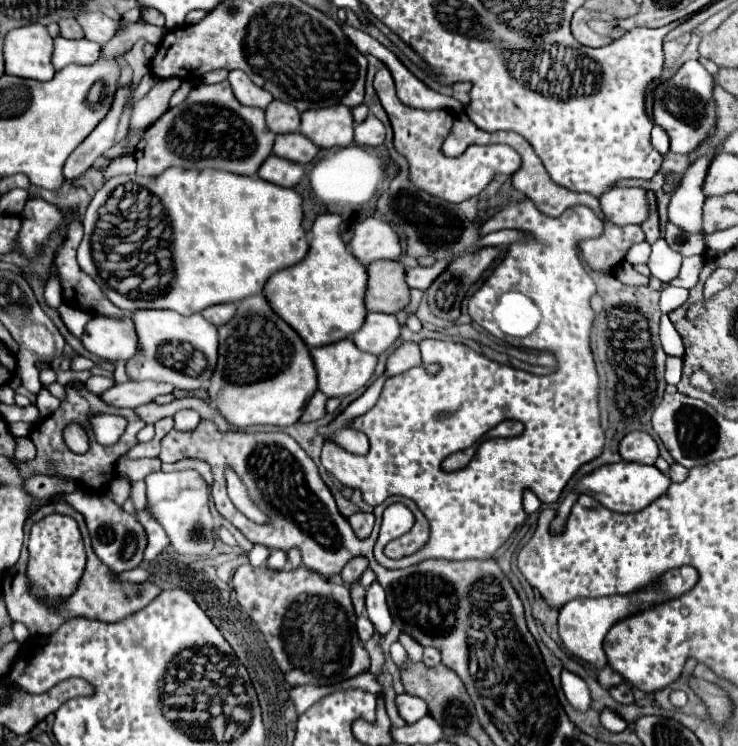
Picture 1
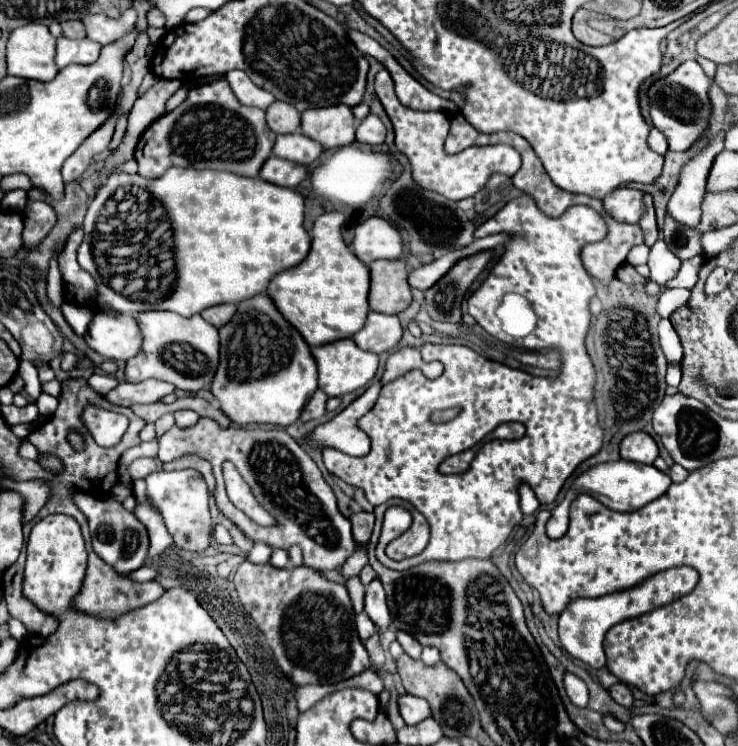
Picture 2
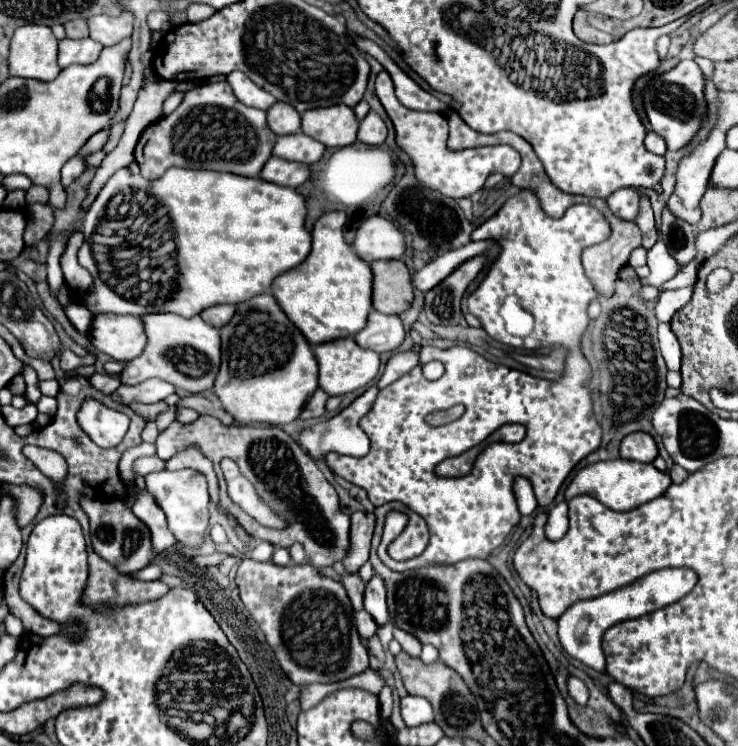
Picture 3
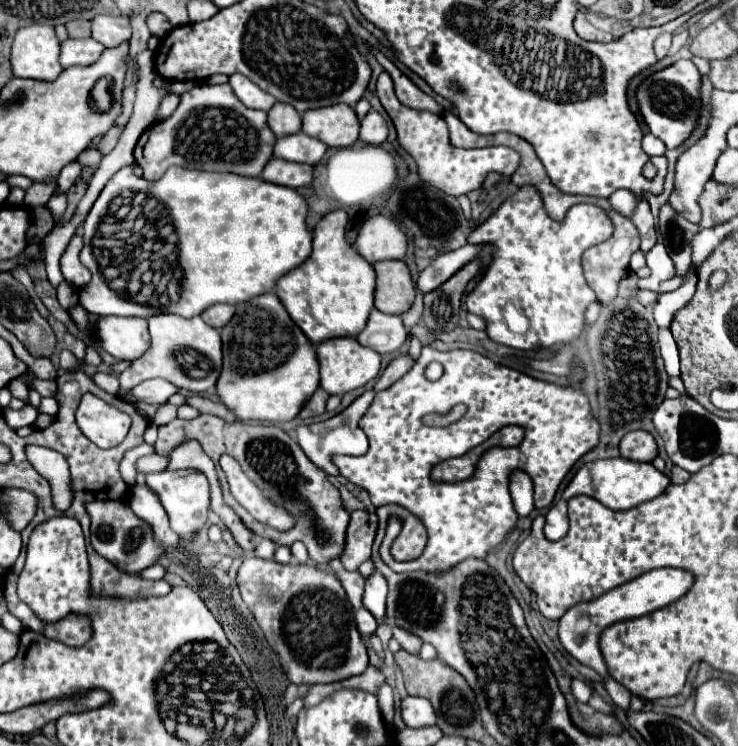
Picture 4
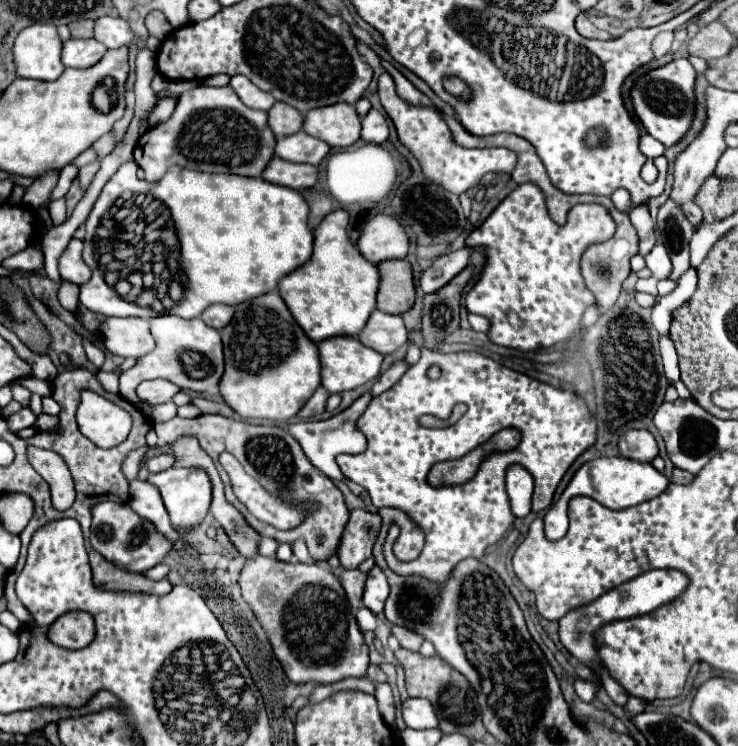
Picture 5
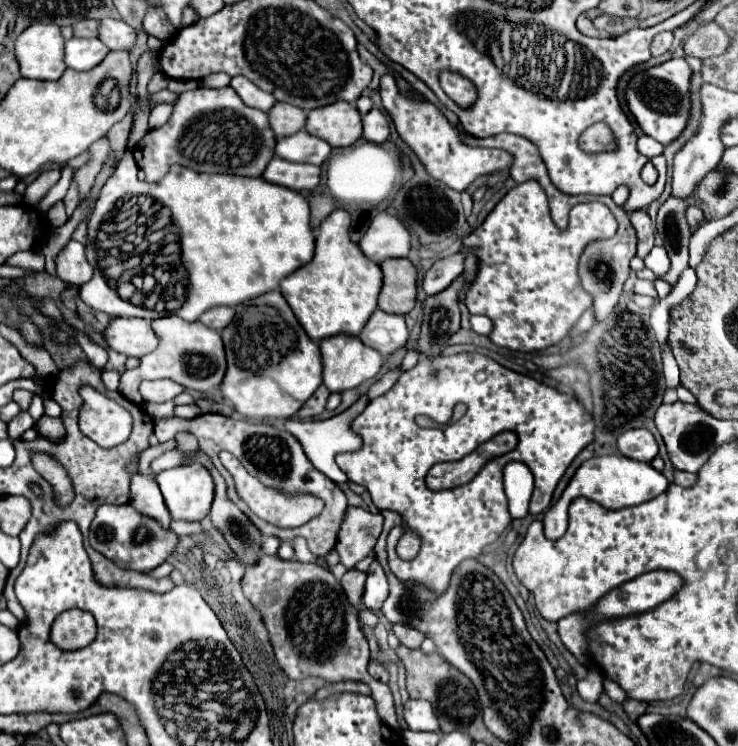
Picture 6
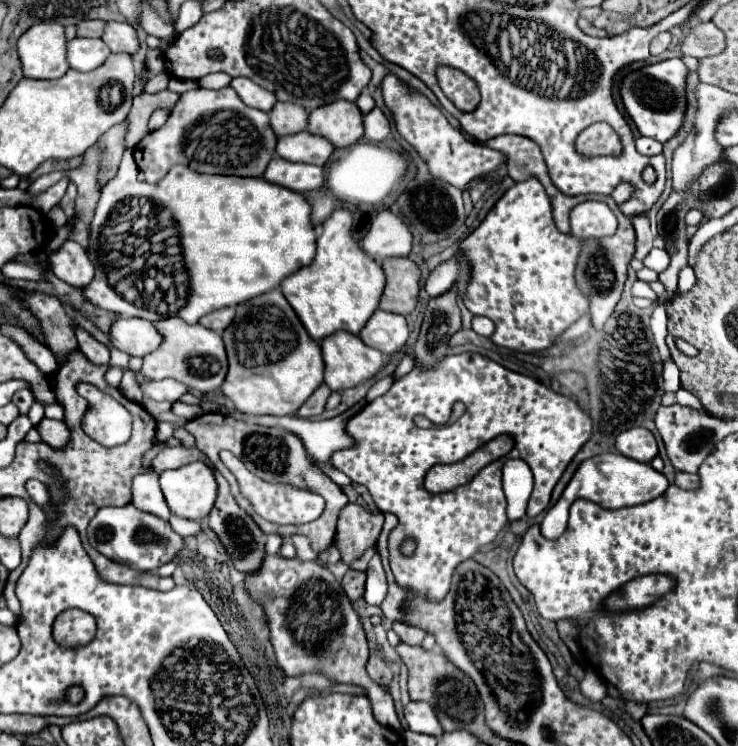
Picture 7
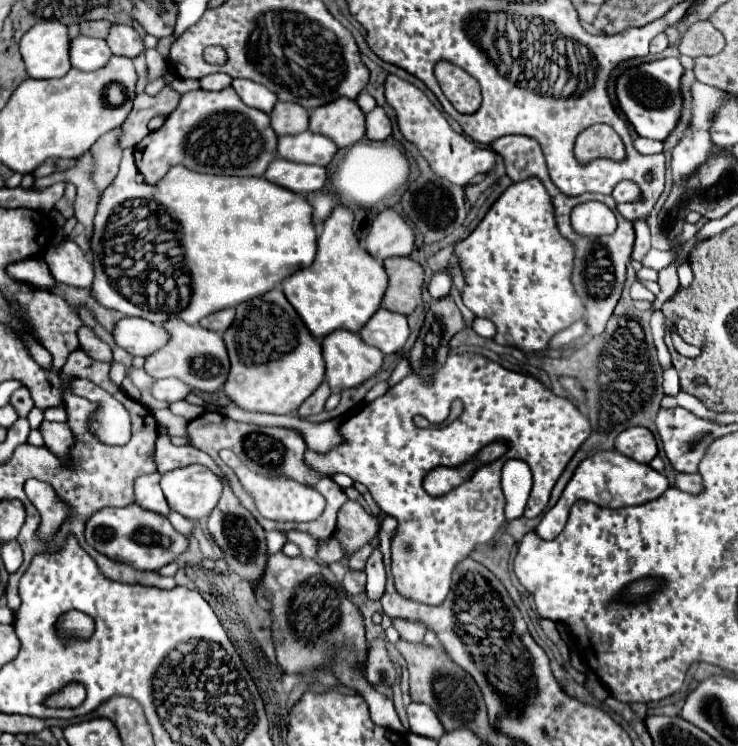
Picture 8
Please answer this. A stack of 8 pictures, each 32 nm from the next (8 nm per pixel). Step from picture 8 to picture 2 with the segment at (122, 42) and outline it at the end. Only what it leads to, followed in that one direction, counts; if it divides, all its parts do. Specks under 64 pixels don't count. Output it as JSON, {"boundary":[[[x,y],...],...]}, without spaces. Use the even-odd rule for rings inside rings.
{"boundary":[[[126,10],[120,14],[120,18],[108,18],[106,14],[90,14],[90,16],[84,16],[82,20],[86,26],[88,38],[106,46],[106,44],[120,40],[134,28],[136,12]]]}

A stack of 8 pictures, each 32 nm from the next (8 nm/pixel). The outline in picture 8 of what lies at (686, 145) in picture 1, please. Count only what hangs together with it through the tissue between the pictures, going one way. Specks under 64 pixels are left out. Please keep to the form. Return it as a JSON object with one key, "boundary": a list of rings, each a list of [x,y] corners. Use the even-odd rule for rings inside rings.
{"boundary":[[[660,58],[654,62],[640,64],[634,70],[626,70],[616,78],[618,106],[626,114],[628,122],[634,126],[638,136],[666,140],[666,136],[674,130],[682,108],[682,96],[680,96],[682,72],[684,68],[678,62],[678,58]]]}

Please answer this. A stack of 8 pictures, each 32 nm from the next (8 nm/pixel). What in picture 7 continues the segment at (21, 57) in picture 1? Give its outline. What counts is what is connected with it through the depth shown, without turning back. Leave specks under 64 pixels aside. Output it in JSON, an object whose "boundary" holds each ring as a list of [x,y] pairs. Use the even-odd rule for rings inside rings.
{"boundary":[[[40,22],[18,40],[18,54],[26,78],[60,78],[66,74],[66,34],[58,22]]]}

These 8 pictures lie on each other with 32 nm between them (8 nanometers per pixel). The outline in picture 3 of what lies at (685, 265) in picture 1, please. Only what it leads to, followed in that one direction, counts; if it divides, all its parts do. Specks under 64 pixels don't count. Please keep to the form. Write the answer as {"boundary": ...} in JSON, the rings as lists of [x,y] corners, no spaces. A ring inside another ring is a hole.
{"boundary":[[[692,260],[686,268],[682,268],[682,270],[678,272],[678,276],[674,276],[674,278],[668,280],[668,282],[664,282],[664,284],[660,286],[660,290],[676,290],[676,288],[682,288],[682,286],[694,284],[694,282],[696,282],[696,272],[698,272],[698,262]]]}

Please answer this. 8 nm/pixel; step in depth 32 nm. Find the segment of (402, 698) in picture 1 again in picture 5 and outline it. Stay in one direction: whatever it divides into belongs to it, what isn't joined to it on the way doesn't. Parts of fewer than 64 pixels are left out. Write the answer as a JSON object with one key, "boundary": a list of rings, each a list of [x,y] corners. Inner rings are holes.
{"boundary":[[[408,698],[402,704],[402,716],[404,716],[404,722],[408,724],[408,728],[414,728],[414,730],[438,728],[434,708],[424,698]]]}

